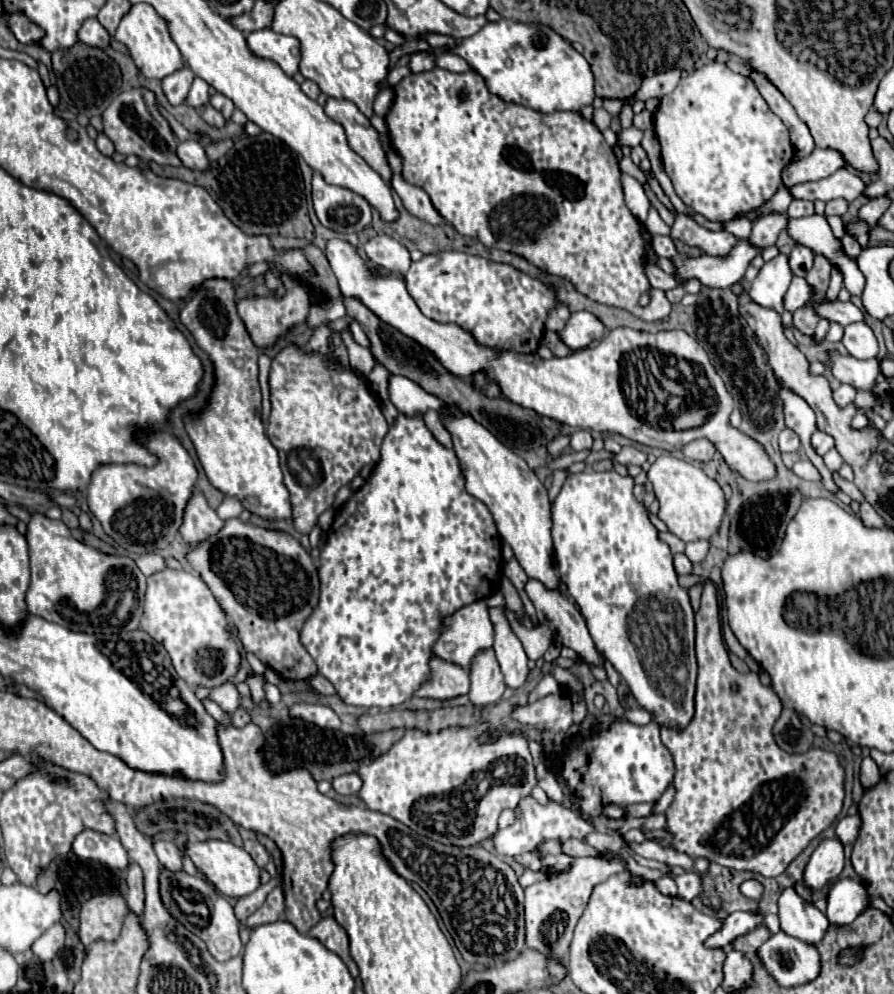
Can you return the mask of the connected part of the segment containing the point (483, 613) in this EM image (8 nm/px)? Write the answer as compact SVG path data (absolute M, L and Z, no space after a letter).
M478 599L470 605L460 607L458 611L454 611L452 615L442 619L442 631L436 639L436 643L432 645L432 651L434 651L434 655L438 655L446 661L452 661L452 663L466 669L470 665L470 659L478 651L492 647L492 641L494 641L494 629L492 629L490 617L488 617L488 605L482 599Z

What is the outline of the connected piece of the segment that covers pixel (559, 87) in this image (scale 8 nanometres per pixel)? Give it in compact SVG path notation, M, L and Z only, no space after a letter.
M500 19L498 23L486 23L482 31L478 31L468 39L458 41L456 47L450 51L464 57L470 63L470 67L486 79L490 91L510 103L526 105L540 113L554 113L554 111L580 111L582 107L592 105L594 101L594 75L588 61L550 27Z

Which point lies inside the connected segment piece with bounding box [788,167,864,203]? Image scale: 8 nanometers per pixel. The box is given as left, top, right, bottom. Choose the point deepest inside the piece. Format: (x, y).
(844, 184)

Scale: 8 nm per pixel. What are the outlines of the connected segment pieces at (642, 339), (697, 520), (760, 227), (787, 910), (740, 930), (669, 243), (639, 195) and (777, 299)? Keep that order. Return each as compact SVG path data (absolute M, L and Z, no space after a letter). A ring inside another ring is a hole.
M330 239L326 247L326 257L340 283L342 295L358 297L384 323L392 325L406 337L426 347L456 377L468 379L476 371L486 371L488 377L502 387L502 393L512 403L534 409L540 415L546 415L550 419L556 419L576 429L618 433L636 443L658 447L664 451L682 449L686 441L704 437L722 453L728 467L734 473L740 473L744 479L760 483L776 477L776 465L768 457L766 449L758 441L754 441L752 437L748 437L746 433L730 425L730 413L734 409L732 395L726 391L724 381L711 364L706 351L696 339L692 339L682 329L646 333L646 331L636 331L632 327L616 327L596 347L592 349L586 347L568 357L562 359L552 357L548 361L544 361L538 353L530 353L530 355L520 355L512 351L496 353L492 349L478 345L476 339L472 335L466 335L466 331L462 331L458 325L442 325L424 317L418 305L414 303L414 299L408 295L406 283L402 279L372 277L366 271L364 259L356 253L356 247L352 247L348 241ZM650 347L658 347L660 353L674 355L678 359L684 357L684 360L702 367L704 375L710 382L710 391L714 395L716 407L714 413L710 413L700 427L680 429L680 431L662 429L660 421L664 419L662 413L664 405L658 405L656 395L650 387L650 373L646 371L646 355L650 353Z
M662 455L650 465L650 471L646 475L658 499L658 517L666 523L670 533L688 543L696 539L710 539L718 531L722 515L726 511L726 499L722 487L700 467L672 455Z
M766 215L762 219L756 219L752 233L748 237L748 243L758 249L766 249L776 243L784 227L786 227L786 215Z
M794 887L782 891L778 899L778 917L782 931L814 945L822 939L826 927L830 927L826 915L820 909L816 909L812 903L804 901L794 891Z
M734 911L728 913L728 917L722 921L720 929L710 935L704 945L708 949L722 949L728 943L734 943L738 937L748 935L750 931L754 931L756 927L762 925L762 913L760 911Z
M656 235L654 241L652 241L652 247L654 247L656 255L660 255L660 257L668 257L668 259L672 259L672 257L678 253L676 247L674 247L672 237L660 237L660 235Z
M622 173L622 187L624 187L624 197L626 197L628 209L644 223L644 219L648 215L648 209L650 209L650 201L644 195L642 185L634 177Z
M778 253L772 261L764 263L756 279L750 283L750 297L764 307L774 307L782 313L782 299L792 281L792 269L788 265L788 255Z

